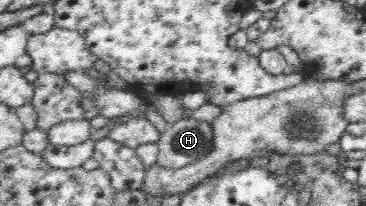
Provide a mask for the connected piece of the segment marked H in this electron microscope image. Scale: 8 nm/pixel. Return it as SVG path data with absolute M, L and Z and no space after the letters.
M194 118L178 120L159 137L156 163L167 169L183 168L207 156L212 140L212 124Z

